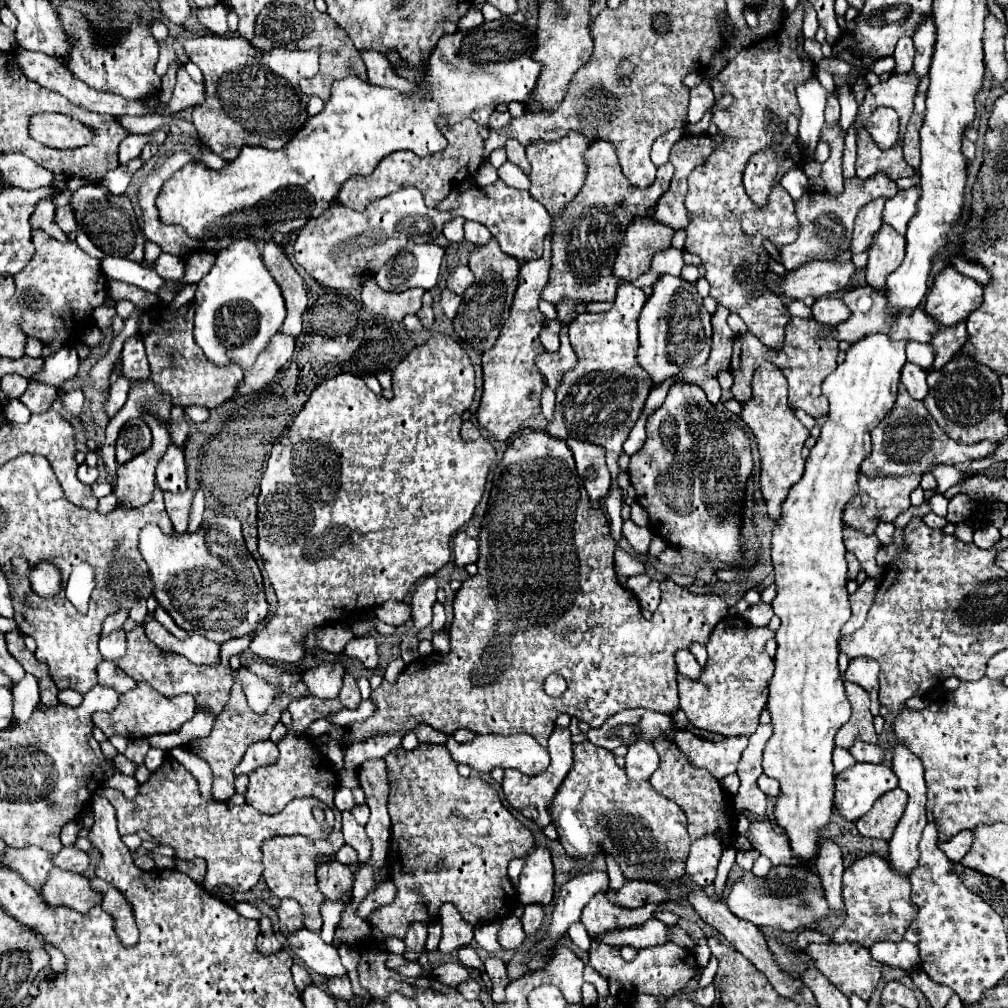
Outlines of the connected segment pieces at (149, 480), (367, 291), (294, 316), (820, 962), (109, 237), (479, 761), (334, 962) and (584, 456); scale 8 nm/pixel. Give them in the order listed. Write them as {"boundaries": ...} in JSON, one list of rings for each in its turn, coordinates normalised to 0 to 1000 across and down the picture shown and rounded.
{"boundaries":[[[[143,413],[143,417],[151,427],[151,442],[141,448],[141,452],[135,452],[133,456],[117,462],[115,470],[117,484],[113,486],[113,490],[117,494],[117,500],[125,504],[137,504],[151,496],[151,488],[155,484],[153,466],[167,442],[165,423],[151,413]]],[[[363,278],[359,284],[359,300],[375,313],[387,317],[387,319],[399,319],[405,312],[415,312],[419,306],[419,286],[409,286],[405,290],[381,290],[379,286],[373,286],[371,278]]],[[[272,238],[262,240],[260,254],[262,254],[262,262],[266,270],[276,280],[280,294],[284,298],[286,312],[280,321],[280,329],[296,335],[300,329],[300,310],[306,306],[306,291],[302,278],[290,264],[284,250]]],[[[804,937],[800,946],[810,954],[810,960],[837,986],[851,986],[855,992],[863,992],[871,972],[873,972],[873,954],[869,954],[861,940],[849,937]]],[[[87,183],[71,192],[71,208],[75,212],[77,226],[85,230],[103,252],[121,254],[127,258],[143,258],[143,232],[137,226],[131,200],[123,192],[111,194],[103,185]]],[[[508,728],[508,730],[472,730],[468,736],[462,738],[454,738],[448,730],[444,730],[442,734],[442,742],[446,744],[448,752],[454,758],[466,758],[470,764],[474,766],[486,766],[490,760],[496,762],[510,762],[516,764],[518,768],[536,768],[544,762],[546,758],[546,750],[544,750],[544,742],[534,738],[528,730],[524,728]]],[[[304,921],[296,923],[286,931],[290,944],[312,964],[319,968],[343,968],[343,960],[337,954],[337,946],[333,938],[321,937],[321,933]]],[[[562,437],[562,438],[569,450],[573,470],[579,478],[579,484],[581,484],[585,496],[599,494],[605,486],[605,468],[601,464],[599,444],[577,438],[577,437]]]]}

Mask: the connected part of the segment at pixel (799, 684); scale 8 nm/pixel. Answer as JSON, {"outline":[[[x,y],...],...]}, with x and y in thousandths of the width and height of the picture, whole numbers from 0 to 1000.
{"outline":[[[877,329],[861,331],[847,339],[839,347],[839,357],[819,373],[815,391],[823,399],[821,417],[804,446],[796,476],[784,484],[776,500],[776,514],[766,530],[766,560],[772,581],[766,603],[776,619],[770,627],[770,665],[762,690],[768,728],[758,742],[758,768],[774,776],[776,790],[768,810],[794,853],[810,849],[812,823],[823,815],[827,730],[843,712],[843,696],[831,667],[833,625],[843,613],[835,508],[849,492],[853,458],[863,450],[863,429],[889,399],[899,341],[899,337],[887,339]]]}

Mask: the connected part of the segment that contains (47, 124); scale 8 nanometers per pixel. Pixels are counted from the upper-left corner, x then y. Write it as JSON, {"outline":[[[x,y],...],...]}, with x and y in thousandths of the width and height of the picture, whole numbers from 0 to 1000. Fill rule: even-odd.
{"outline":[[[42,111],[30,117],[30,135],[50,147],[79,147],[91,141],[91,129],[77,119],[58,113]]]}

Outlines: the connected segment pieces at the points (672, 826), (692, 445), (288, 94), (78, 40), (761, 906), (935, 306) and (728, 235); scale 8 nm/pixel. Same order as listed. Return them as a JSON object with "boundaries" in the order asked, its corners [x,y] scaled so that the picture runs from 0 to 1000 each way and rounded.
{"boundaries":[[[[577,736],[569,742],[569,758],[548,794],[548,815],[554,823],[554,833],[567,851],[581,851],[587,855],[591,845],[605,845],[611,857],[617,861],[621,873],[643,873],[649,877],[667,877],[677,875],[679,855],[683,851],[685,833],[683,833],[683,812],[671,796],[655,790],[647,784],[645,776],[625,776],[619,762],[613,762],[605,744]]],[[[667,381],[665,389],[659,397],[659,401],[643,415],[641,419],[641,429],[643,429],[643,437],[639,440],[639,444],[635,448],[631,448],[631,452],[625,454],[625,478],[631,486],[631,496],[633,500],[643,508],[643,524],[647,530],[655,532],[661,540],[665,542],[675,542],[681,544],[685,548],[690,548],[698,554],[704,556],[714,556],[720,560],[726,560],[730,556],[738,556],[738,542],[736,542],[736,508],[738,508],[738,488],[740,488],[740,478],[748,468],[748,458],[746,458],[746,446],[744,446],[744,435],[740,433],[740,425],[734,423],[728,415],[724,415],[722,411],[714,409],[708,401],[702,399],[702,395],[698,393],[698,389],[690,383],[690,381]]],[[[200,36],[185,40],[183,50],[200,73],[204,85],[202,103],[190,111],[196,137],[212,153],[230,161],[240,145],[280,147],[304,121],[306,95],[296,89],[296,77],[310,77],[315,71],[313,50],[282,50],[274,48],[256,54],[242,38]]],[[[56,6],[56,14],[62,20],[63,32],[67,34],[71,48],[67,56],[63,58],[65,67],[71,71],[71,75],[85,81],[89,87],[95,87],[99,91],[117,93],[125,99],[143,99],[147,95],[159,93],[159,75],[155,73],[155,60],[157,60],[157,42],[153,40],[149,26],[153,22],[153,12],[149,6],[141,8],[141,14],[135,22],[129,24],[129,28],[111,44],[101,46],[95,38],[95,28],[85,20],[85,14],[75,12],[67,6]]],[[[768,859],[766,865],[762,865],[758,871],[752,871],[746,865],[738,865],[738,869],[726,877],[720,899],[732,911],[750,919],[768,919],[782,925],[804,921],[806,917],[817,913],[823,905],[813,869],[804,859]]],[[[946,264],[937,266],[919,296],[917,308],[935,323],[946,323],[974,302],[974,282],[952,272]]],[[[792,6],[788,12],[782,12],[778,16],[778,24],[774,32],[748,42],[744,48],[738,48],[732,52],[728,60],[720,63],[720,67],[708,77],[706,89],[710,97],[714,97],[718,91],[724,91],[728,95],[728,101],[720,109],[708,109],[706,121],[712,125],[714,131],[718,131],[718,141],[710,145],[710,149],[702,155],[702,159],[696,165],[690,165],[688,171],[683,175],[683,192],[681,192],[681,206],[687,210],[687,218],[681,226],[681,250],[692,252],[696,256],[696,262],[700,266],[700,278],[704,280],[704,294],[720,304],[722,308],[730,308],[730,312],[736,313],[742,327],[762,345],[774,347],[778,340],[778,323],[784,317],[782,308],[776,302],[776,296],[768,292],[760,284],[760,270],[764,252],[758,246],[758,238],[764,238],[768,244],[784,242],[792,234],[792,218],[788,214],[788,198],[784,192],[772,185],[762,196],[762,204],[754,206],[750,204],[736,183],[736,173],[740,167],[740,161],[746,153],[762,147],[768,141],[768,131],[760,129],[760,109],[770,111],[772,117],[780,119],[782,113],[794,113],[794,105],[790,99],[790,85],[798,79],[802,79],[808,73],[808,62],[802,58],[802,54],[796,48],[796,6]]]]}

